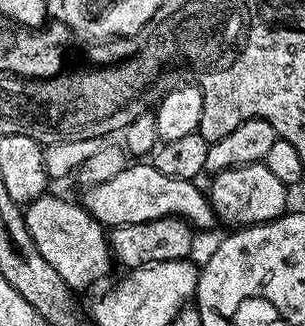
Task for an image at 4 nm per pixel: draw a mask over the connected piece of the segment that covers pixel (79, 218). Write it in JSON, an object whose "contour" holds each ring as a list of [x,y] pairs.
{"contour":[[[52,194],[39,195],[33,203],[23,208],[26,229],[30,229],[30,237],[34,237],[38,253],[42,253],[46,261],[50,261],[51,267],[56,270],[58,277],[62,277],[62,281],[66,281],[68,287],[88,287],[114,267],[114,256],[106,228],[89,213],[87,207],[79,202],[76,204],[68,199],[59,199]]]}

